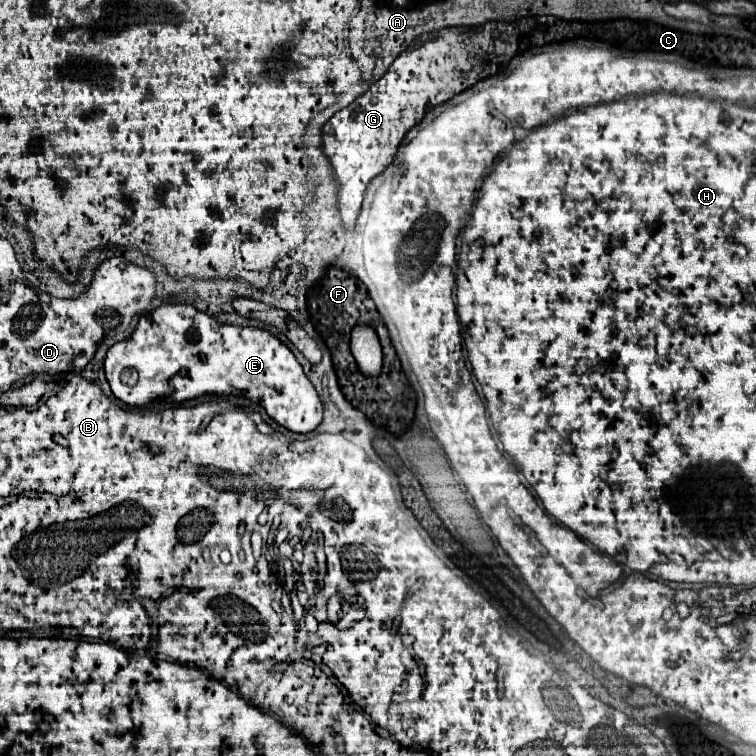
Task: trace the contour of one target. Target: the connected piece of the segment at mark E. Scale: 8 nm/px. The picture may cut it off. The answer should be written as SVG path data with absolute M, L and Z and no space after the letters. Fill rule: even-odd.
M161 305L143 315L135 333L125 341L115 343L107 351L105 375L113 395L125 405L133 407L145 407L155 399L183 403L201 395L243 395L245 399L259 403L273 421L295 433L309 433L323 419L323 405L315 387L303 373L303 367L297 363L295 355L277 337L263 329L221 325L191 305ZM125 367L135 367L139 371L139 381L135 387L125 387L121 383L119 373Z

